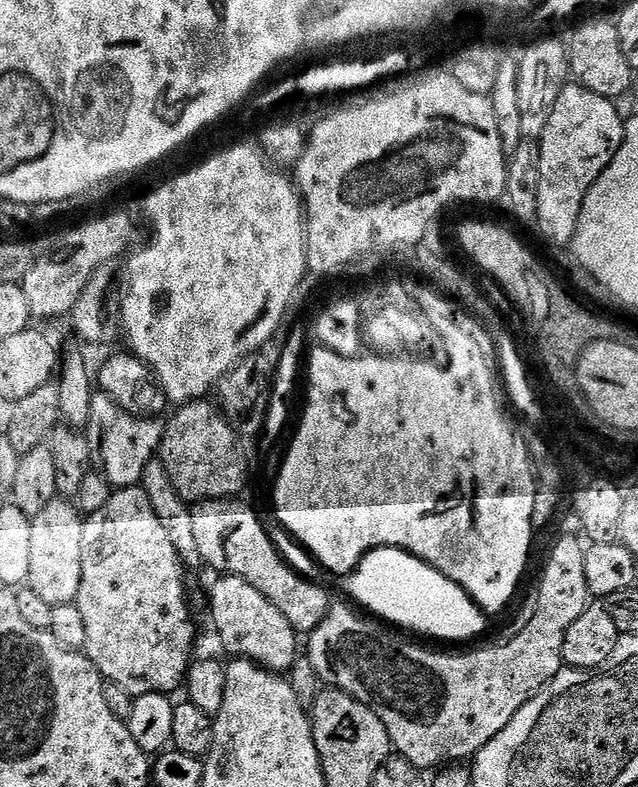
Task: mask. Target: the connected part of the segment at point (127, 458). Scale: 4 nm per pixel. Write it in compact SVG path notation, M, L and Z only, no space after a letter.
M97 391L90 402L86 437L98 453L98 462L100 458L101 464L99 467L113 489L134 488L143 481L148 463L157 459L160 443L164 437L164 424L151 416L130 414L122 410L122 406L114 402L114 398Z

